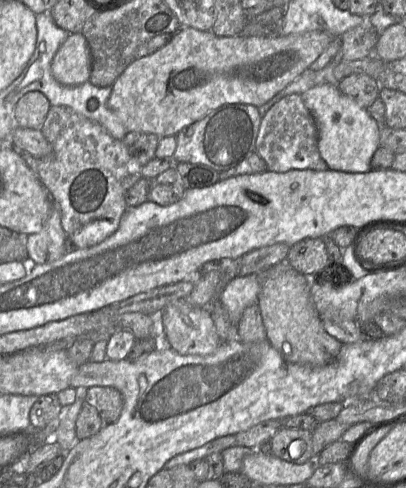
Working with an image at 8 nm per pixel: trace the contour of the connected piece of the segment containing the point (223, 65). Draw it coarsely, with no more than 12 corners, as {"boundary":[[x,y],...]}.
{"boundary":[[181,27],[113,83],[127,132],[266,104],[336,39]]}

